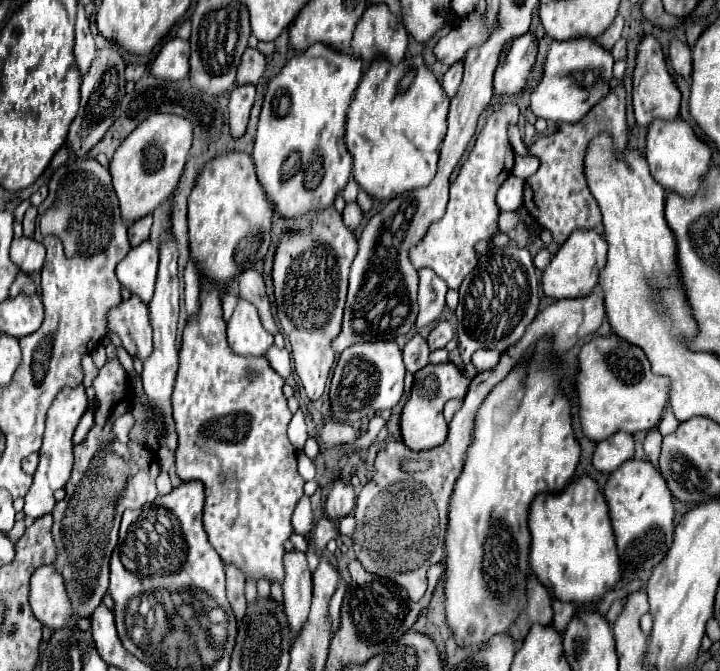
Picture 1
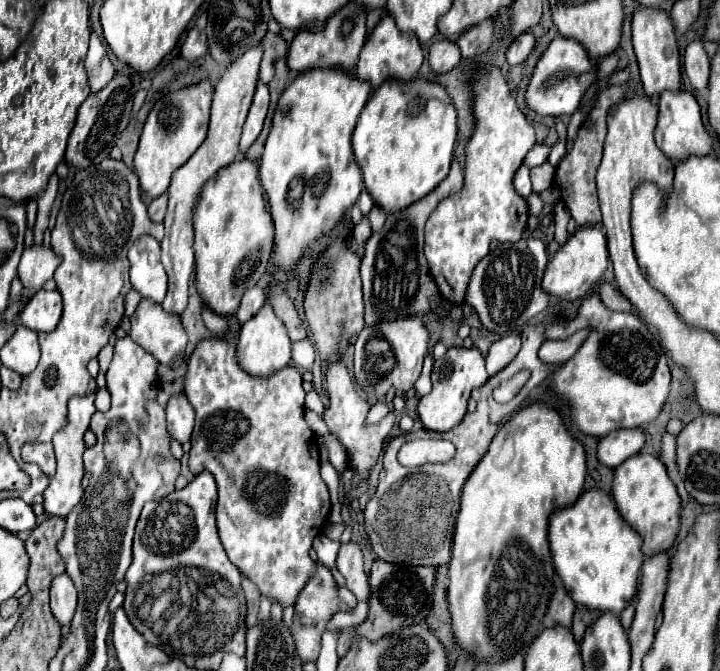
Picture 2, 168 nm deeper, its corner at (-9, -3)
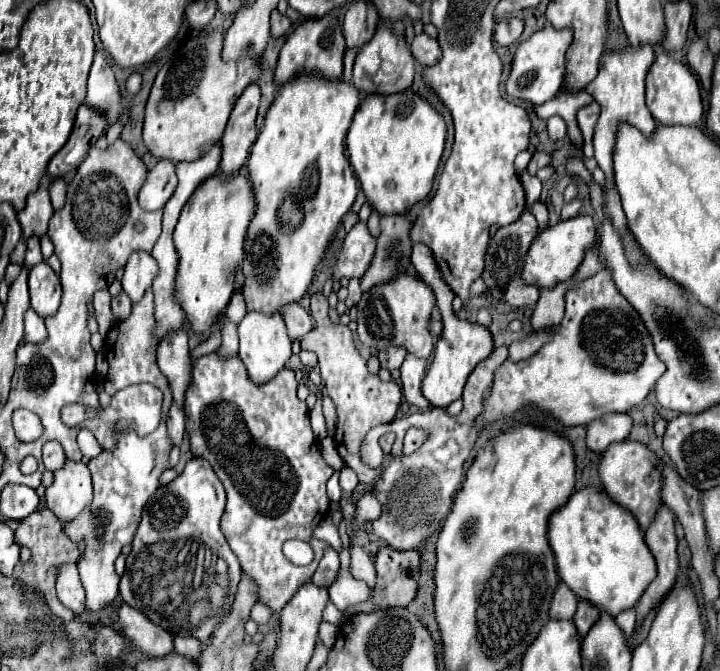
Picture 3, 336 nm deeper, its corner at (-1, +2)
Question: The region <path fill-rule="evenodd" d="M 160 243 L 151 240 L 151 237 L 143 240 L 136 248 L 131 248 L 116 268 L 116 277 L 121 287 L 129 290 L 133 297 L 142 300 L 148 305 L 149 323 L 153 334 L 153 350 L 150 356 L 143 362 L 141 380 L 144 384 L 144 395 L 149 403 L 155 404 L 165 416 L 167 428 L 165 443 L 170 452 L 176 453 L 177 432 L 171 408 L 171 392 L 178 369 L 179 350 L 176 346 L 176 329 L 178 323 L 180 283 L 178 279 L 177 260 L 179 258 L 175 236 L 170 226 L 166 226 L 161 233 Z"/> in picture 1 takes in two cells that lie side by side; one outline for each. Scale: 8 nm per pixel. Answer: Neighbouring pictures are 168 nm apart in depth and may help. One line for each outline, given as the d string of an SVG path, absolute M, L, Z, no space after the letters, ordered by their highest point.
M166 226L161 233L159 243L159 266L157 268L157 279L152 300L147 304L149 310L149 323L153 334L153 350L150 356L143 362L141 380L144 384L144 395L147 396L149 403L155 404L165 416L167 428L165 443L170 452L176 453L177 432L171 408L171 392L175 376L178 369L179 350L176 346L176 329L178 323L180 283L178 279L177 260L179 258L178 247L175 236L170 226Z
M148 237L128 251L116 268L116 277L121 287L147 305L154 295L158 266L159 243Z

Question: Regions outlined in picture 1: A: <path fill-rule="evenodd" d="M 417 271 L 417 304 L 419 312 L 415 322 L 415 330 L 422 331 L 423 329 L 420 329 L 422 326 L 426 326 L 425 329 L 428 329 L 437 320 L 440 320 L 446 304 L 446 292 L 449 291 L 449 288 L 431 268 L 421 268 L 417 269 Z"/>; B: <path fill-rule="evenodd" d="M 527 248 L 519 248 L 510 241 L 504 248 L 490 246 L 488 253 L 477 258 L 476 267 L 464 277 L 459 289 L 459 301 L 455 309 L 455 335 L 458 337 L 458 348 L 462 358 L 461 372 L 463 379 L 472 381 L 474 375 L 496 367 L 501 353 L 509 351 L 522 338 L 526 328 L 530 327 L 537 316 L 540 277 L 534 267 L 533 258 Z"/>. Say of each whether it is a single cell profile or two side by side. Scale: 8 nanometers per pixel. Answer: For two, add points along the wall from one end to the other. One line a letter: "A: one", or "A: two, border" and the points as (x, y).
A: one
B: two, border (500, 353), (493, 349), (478, 349), (470, 357), (470, 361), (477, 372)

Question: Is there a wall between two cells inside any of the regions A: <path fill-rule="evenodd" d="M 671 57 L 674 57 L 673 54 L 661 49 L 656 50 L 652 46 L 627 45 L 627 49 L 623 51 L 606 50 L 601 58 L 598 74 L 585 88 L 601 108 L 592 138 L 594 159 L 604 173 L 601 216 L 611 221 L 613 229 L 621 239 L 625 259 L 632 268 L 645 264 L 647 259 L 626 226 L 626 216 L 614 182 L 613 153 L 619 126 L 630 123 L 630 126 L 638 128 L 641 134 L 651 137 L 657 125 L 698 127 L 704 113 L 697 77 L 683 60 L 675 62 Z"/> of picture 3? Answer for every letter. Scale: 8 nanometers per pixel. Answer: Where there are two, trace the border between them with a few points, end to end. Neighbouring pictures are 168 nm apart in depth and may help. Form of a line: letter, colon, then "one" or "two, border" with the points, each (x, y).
A: two, border (657, 50), (646, 73), (644, 97), (648, 112), (657, 124)

